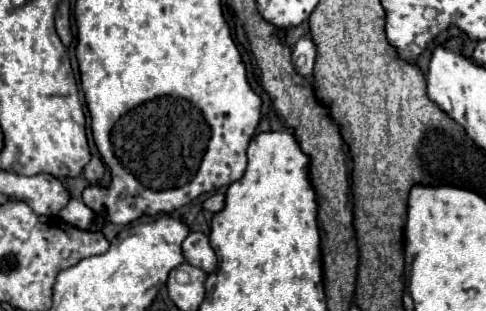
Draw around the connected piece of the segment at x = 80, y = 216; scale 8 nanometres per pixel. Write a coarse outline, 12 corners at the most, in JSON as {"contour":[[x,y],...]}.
{"contour":[[70,199],[58,213],[78,229],[96,223],[96,211],[82,199]]}

